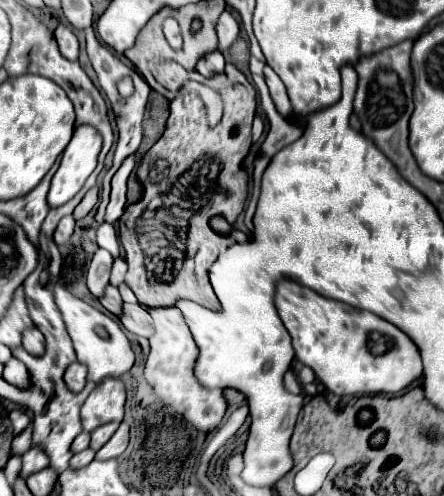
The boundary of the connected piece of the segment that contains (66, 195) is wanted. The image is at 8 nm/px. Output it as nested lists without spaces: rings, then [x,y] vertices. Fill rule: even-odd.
[[[88,125],[74,129],[70,145],[64,149],[60,165],[50,181],[46,199],[52,209],[68,203],[82,189],[84,181],[96,167],[100,147],[102,137],[96,129],[88,129]]]

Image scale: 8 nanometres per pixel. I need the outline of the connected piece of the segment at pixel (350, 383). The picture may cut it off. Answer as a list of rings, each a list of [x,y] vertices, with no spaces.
[[[280,281],[276,285],[274,305],[276,305],[278,317],[282,319],[284,327],[288,329],[292,337],[296,359],[312,367],[312,371],[316,373],[316,379],[334,395],[344,397],[344,395],[398,393],[422,375],[422,357],[418,347],[410,341],[410,337],[404,331],[400,331],[396,325],[388,323],[386,319],[380,319],[378,315],[370,311],[354,309],[346,303],[326,299],[294,281]]]

